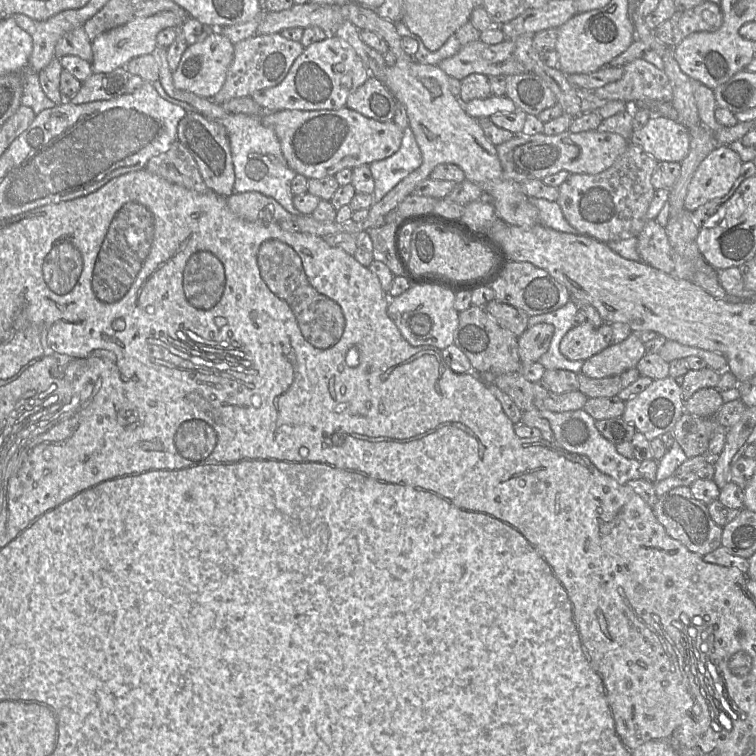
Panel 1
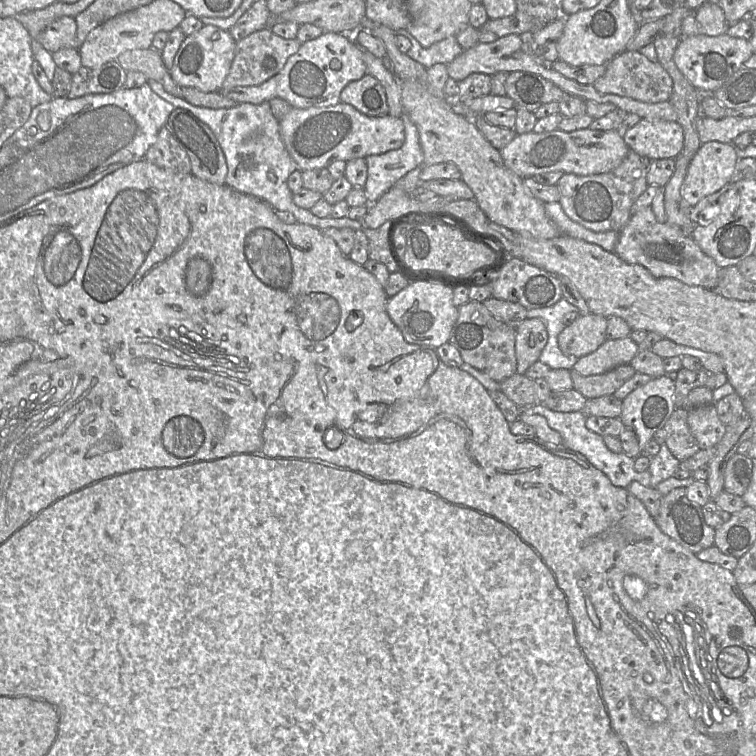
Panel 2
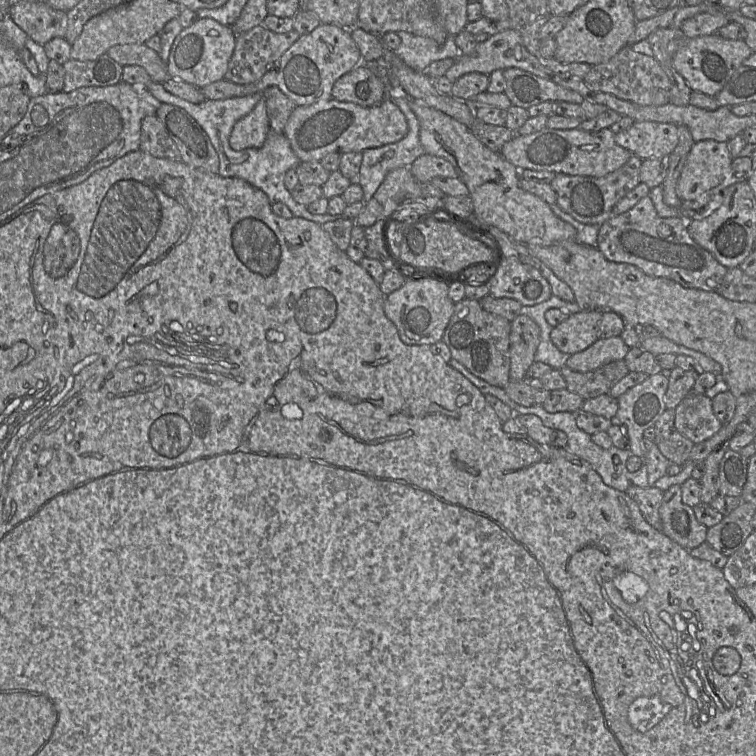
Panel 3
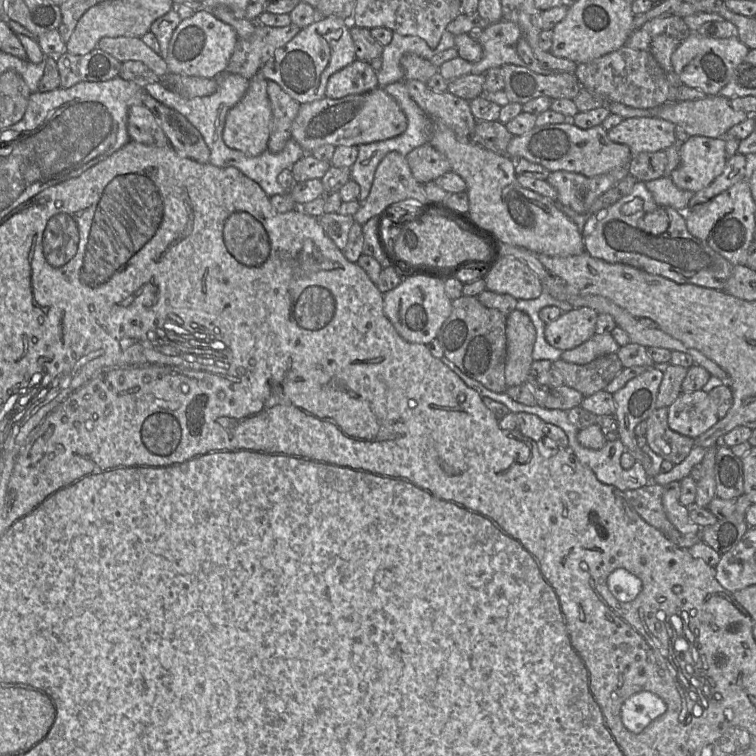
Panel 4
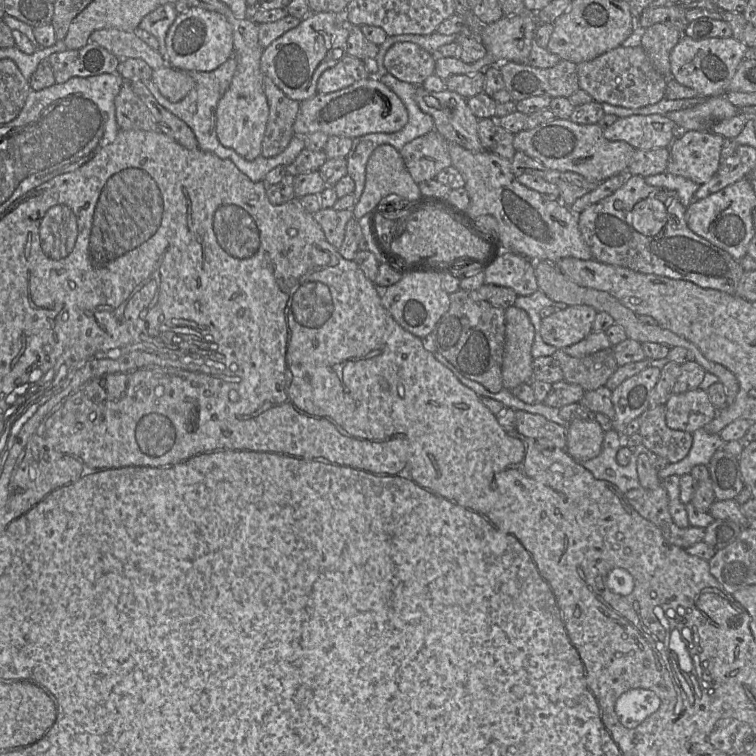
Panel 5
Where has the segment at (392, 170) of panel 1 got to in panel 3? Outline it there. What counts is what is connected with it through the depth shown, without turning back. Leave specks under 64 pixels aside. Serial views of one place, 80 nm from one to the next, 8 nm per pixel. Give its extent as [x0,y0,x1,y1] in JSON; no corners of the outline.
[356,86,425,205]

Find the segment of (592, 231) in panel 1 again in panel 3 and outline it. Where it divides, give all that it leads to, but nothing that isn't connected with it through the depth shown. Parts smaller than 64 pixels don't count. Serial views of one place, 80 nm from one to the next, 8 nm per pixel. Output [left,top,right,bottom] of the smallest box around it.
[550,155,642,225]

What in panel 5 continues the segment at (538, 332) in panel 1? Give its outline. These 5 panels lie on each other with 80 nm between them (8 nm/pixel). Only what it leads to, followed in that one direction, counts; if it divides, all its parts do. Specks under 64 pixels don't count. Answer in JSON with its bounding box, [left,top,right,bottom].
[502,305,534,389]

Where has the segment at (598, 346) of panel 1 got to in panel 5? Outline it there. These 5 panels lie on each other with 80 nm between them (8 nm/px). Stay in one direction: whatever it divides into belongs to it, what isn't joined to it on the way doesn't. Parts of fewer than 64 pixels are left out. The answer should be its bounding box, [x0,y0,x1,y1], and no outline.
[540,305,597,349]

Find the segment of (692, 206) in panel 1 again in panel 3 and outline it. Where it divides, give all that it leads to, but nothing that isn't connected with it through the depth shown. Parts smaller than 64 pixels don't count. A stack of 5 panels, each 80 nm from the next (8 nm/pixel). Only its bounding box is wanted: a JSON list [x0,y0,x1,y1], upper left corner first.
[676,142,731,201]

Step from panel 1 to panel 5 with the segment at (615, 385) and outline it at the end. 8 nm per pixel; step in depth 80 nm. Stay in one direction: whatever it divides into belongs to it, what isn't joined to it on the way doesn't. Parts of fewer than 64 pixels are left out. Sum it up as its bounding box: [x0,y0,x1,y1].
[551,347,619,391]

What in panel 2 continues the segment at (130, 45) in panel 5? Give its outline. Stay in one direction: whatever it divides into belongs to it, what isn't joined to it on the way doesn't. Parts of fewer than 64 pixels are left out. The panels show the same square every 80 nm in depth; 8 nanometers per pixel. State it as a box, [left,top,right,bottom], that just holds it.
[115,48,169,82]

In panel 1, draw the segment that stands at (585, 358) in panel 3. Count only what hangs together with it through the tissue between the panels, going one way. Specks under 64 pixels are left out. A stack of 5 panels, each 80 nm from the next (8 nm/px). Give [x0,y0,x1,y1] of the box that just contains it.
[581,333,646,378]

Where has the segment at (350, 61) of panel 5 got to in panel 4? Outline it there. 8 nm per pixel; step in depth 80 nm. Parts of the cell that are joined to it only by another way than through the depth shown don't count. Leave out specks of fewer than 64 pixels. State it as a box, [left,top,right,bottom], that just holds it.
[325,59,378,99]

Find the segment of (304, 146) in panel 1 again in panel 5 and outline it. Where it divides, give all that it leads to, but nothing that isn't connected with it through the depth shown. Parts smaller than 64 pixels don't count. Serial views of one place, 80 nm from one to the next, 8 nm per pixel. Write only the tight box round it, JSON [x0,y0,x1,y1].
[294,76,408,138]

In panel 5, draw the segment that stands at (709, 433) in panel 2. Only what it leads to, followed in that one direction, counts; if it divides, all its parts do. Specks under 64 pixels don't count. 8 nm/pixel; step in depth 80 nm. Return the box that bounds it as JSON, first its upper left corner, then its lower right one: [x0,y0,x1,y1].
[665,388,718,433]

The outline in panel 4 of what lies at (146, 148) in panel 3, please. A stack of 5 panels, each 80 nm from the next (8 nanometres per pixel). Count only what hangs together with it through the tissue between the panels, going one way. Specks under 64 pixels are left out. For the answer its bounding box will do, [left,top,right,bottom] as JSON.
[127,103,171,147]

